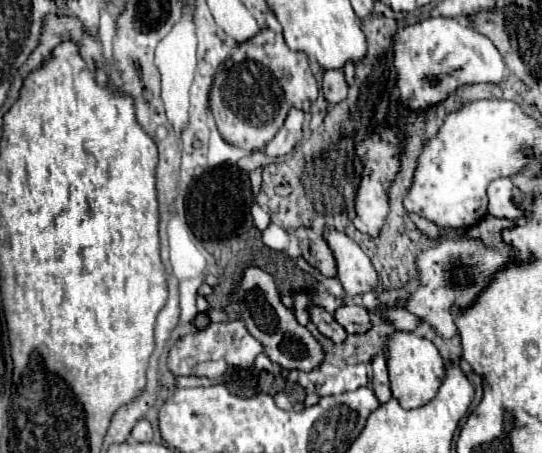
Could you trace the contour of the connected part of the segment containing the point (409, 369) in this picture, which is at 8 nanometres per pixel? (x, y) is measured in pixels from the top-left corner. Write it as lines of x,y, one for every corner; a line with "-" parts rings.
398,331
388,341
388,371
392,395
404,409
416,409
430,403
438,393
438,387
446,377
446,363
432,341
418,337
410,331

